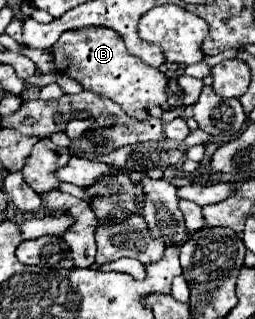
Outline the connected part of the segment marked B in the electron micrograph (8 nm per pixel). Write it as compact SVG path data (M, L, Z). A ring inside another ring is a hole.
M87 26L79 30L67 30L57 44L51 46L55 66L61 74L77 80L83 90L107 96L117 102L133 120L147 120L147 106L163 106L167 102L167 76L157 68L147 66L125 50L125 44L117 32L103 26Z

